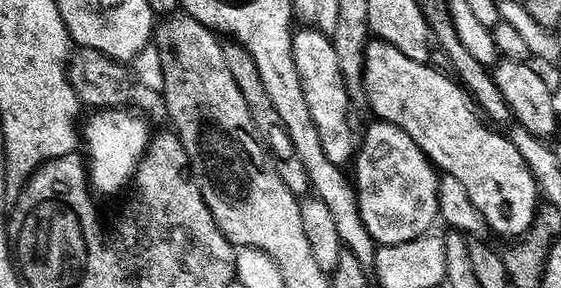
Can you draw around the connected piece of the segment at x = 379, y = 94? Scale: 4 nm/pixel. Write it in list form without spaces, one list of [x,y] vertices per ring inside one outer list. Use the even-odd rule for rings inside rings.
[[[376,40],[372,43],[366,50],[364,84],[375,117],[381,123],[396,125],[406,132],[441,173],[461,182],[494,234],[518,238],[528,233],[538,212],[540,189],[530,166],[511,139],[492,132],[480,120],[481,115],[472,103],[471,95],[453,77],[450,79],[434,70],[429,63],[408,58],[386,42]]]

